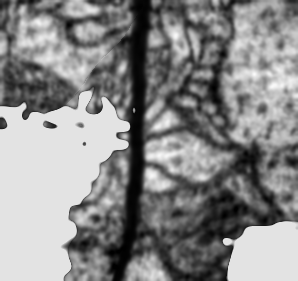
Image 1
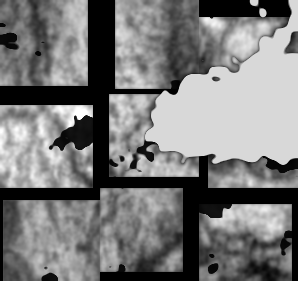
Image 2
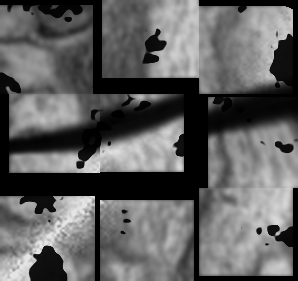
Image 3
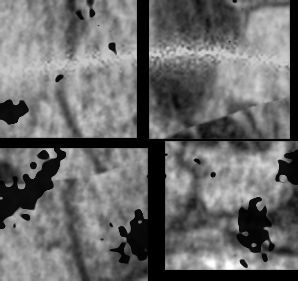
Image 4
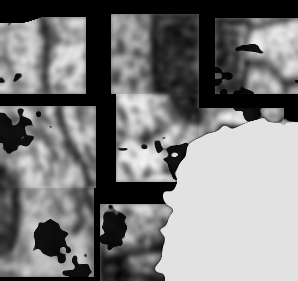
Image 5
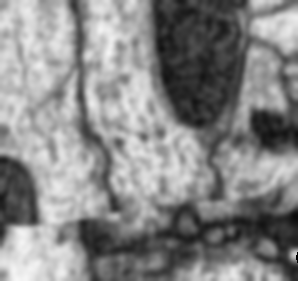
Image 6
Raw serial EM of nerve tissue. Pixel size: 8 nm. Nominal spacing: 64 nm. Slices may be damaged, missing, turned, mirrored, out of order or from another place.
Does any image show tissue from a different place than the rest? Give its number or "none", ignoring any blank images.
1

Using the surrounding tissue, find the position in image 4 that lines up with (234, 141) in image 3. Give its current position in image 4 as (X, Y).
(58, 193)

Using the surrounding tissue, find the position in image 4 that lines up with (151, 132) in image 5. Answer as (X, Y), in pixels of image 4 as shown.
(131, 125)

